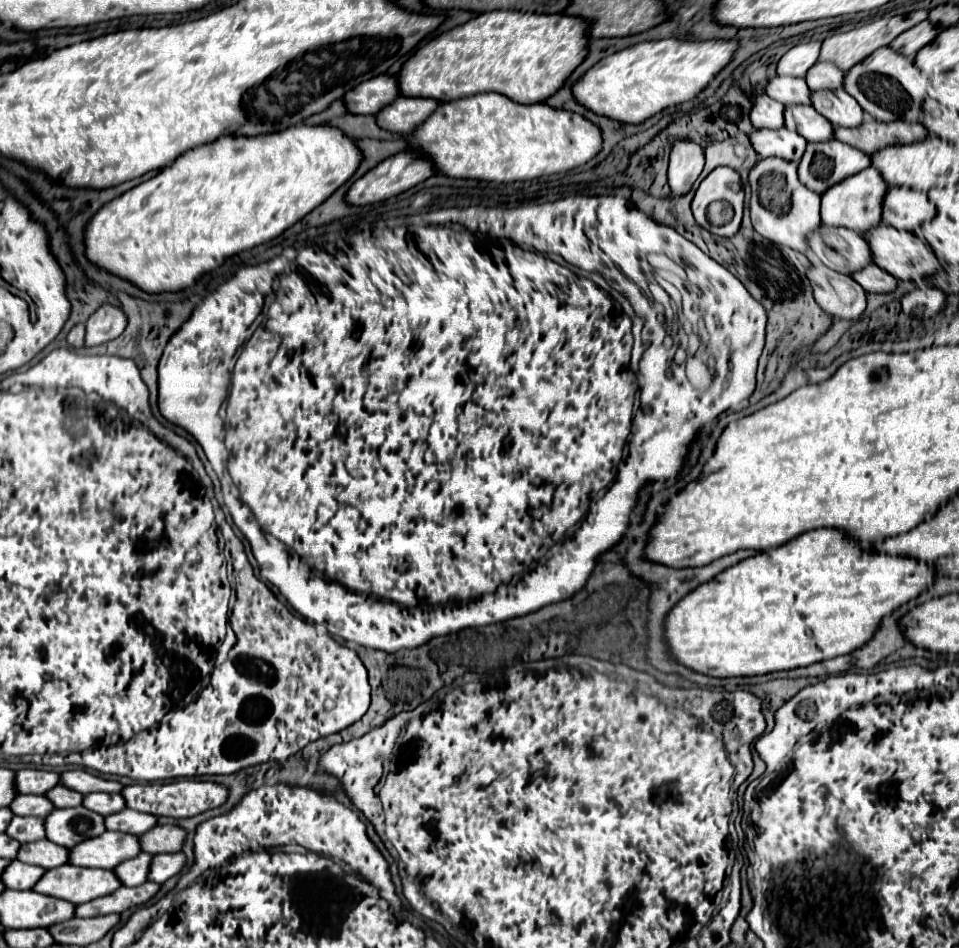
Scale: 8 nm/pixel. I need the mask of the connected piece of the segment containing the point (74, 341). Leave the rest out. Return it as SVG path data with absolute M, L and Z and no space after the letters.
M80 323L80 325L72 327L72 331L68 333L66 341L68 341L68 345L72 345L72 347L84 347L84 325Z

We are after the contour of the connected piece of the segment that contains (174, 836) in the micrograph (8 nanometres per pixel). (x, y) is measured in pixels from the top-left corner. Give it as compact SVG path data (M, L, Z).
M156 825L148 833L140 835L140 849L144 853L176 853L182 849L186 831L176 825Z

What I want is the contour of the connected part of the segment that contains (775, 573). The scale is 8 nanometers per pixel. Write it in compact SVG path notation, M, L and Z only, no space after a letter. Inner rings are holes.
M838 529L806 531L780 547L724 569L720 577L680 599L664 621L664 641L676 663L718 679L808 667L862 647L874 635L882 617L920 595L932 579L934 569L922 561L860 549Z

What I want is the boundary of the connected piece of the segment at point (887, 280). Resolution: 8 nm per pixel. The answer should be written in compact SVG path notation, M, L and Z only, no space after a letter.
M866 265L866 269L860 269L860 273L852 273L852 279L868 293L886 293L896 289L896 279L876 265Z

